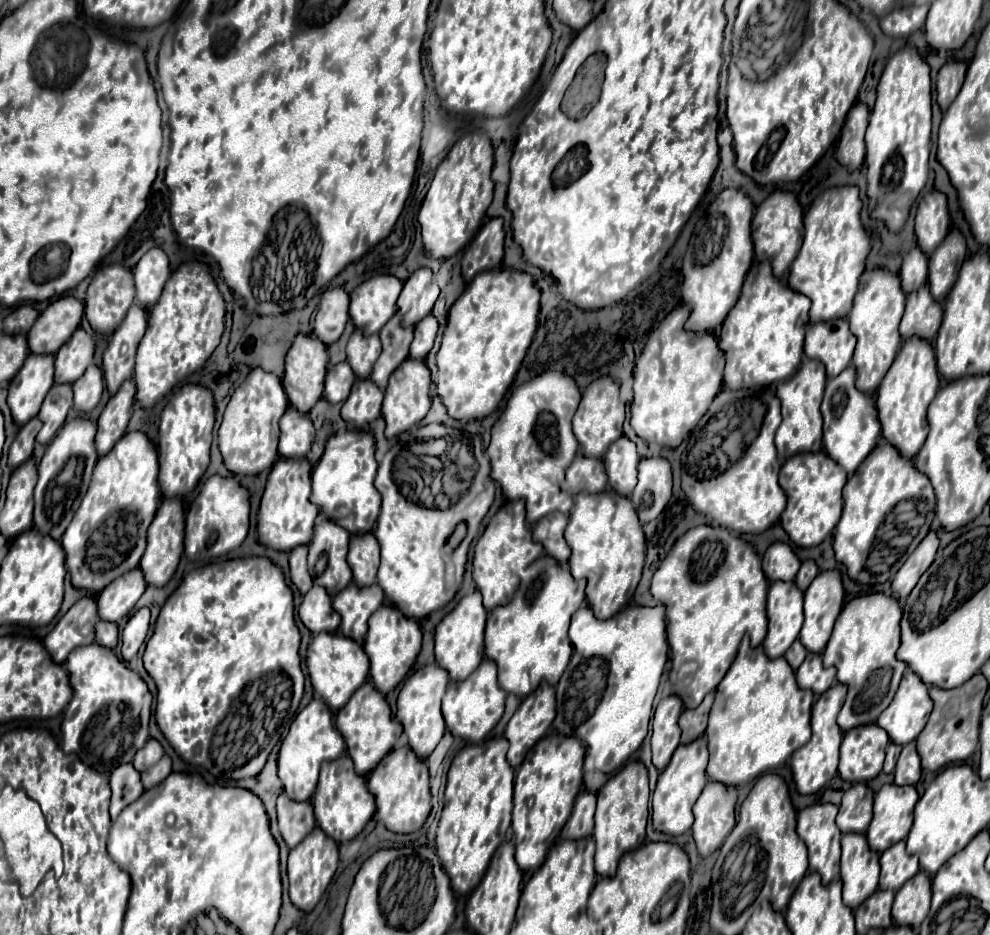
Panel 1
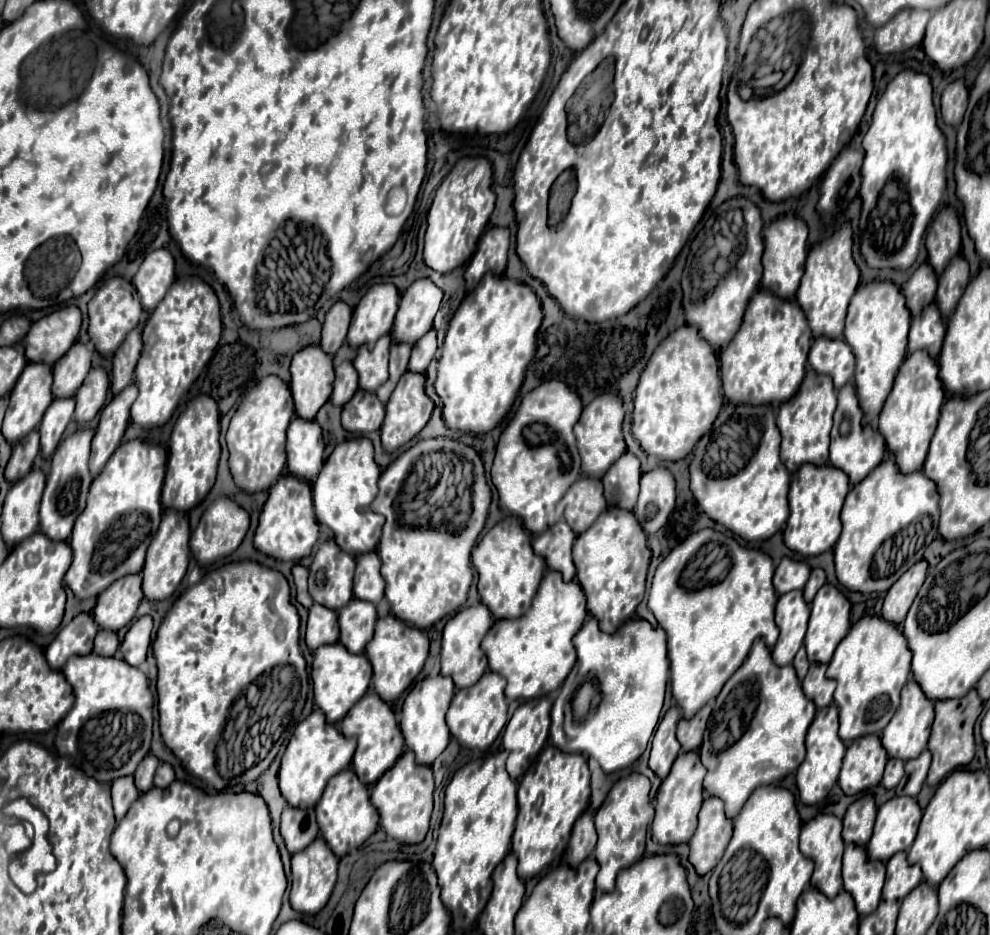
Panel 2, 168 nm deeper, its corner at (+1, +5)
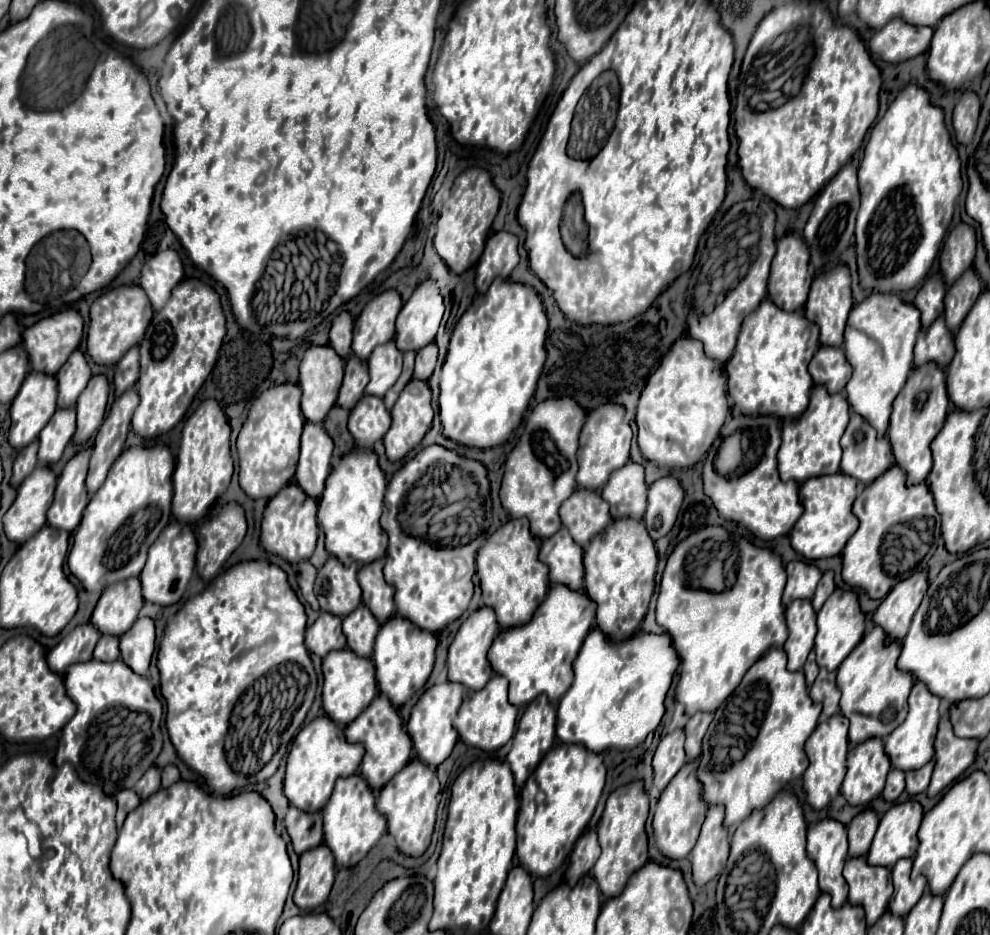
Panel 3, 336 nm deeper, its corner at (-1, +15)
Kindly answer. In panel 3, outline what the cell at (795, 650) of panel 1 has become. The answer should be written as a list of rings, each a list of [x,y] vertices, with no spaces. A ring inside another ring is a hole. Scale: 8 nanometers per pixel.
[[[814,651],[808,655],[808,661],[804,665],[804,675],[806,675],[806,683],[808,687],[812,687],[812,681],[816,681],[816,673],[818,673],[818,665],[816,665],[816,655]]]

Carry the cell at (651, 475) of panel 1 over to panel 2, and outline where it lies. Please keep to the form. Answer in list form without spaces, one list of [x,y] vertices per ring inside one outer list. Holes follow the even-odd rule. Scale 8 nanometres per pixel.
[[[656,467],[640,477],[640,497],[634,515],[646,533],[654,533],[666,523],[674,503],[674,477],[666,467]]]

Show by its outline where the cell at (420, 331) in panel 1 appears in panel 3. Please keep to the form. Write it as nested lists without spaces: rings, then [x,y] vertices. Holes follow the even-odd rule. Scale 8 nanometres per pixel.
[[[436,343],[426,345],[422,351],[416,355],[416,367],[414,367],[414,379],[428,381],[434,367],[436,367],[436,357],[438,357],[438,347]]]

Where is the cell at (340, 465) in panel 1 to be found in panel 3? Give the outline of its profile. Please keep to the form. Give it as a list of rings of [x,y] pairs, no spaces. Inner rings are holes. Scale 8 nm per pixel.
[[[356,449],[344,455],[332,469],[318,503],[318,523],[326,537],[326,551],[338,557],[344,565],[368,565],[386,555],[388,535],[380,527],[386,485],[386,477],[378,467],[378,457],[374,451]]]

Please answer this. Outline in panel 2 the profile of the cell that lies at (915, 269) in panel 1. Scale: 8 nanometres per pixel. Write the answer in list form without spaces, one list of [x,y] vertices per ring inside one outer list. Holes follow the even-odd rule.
[[[922,263],[914,269],[912,277],[906,281],[906,285],[902,289],[912,315],[920,313],[924,305],[934,303],[936,285],[938,285],[936,281],[938,281],[938,275],[934,273],[934,269],[928,263]]]

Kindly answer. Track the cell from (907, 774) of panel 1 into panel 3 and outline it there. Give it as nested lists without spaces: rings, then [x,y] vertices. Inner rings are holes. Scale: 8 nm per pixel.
[[[934,761],[926,763],[922,769],[906,773],[906,793],[910,797],[924,793],[928,789],[928,783],[930,783],[930,777],[932,777],[932,767],[934,767]]]

